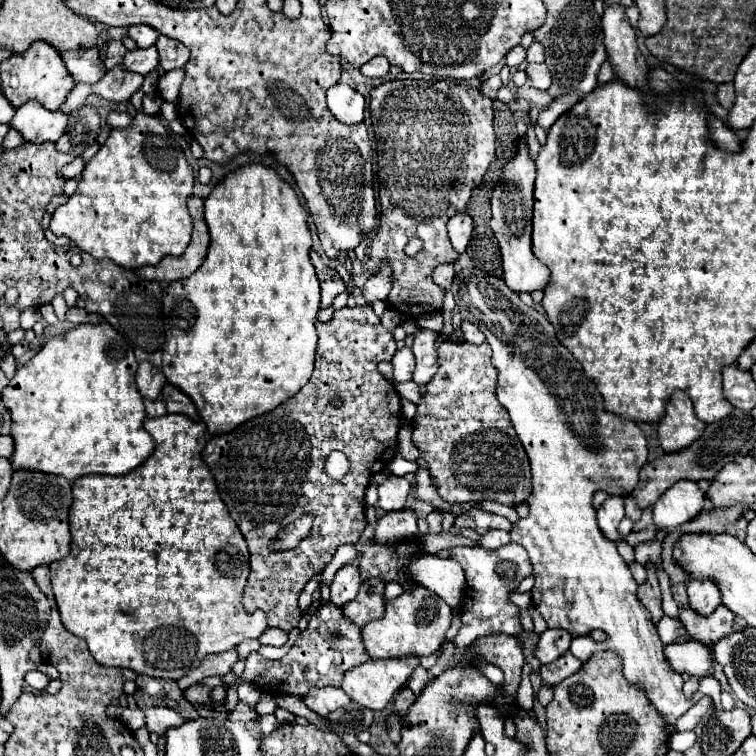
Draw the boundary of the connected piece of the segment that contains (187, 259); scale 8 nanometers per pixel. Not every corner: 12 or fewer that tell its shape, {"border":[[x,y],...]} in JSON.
{"border":[[187,199],[193,217],[193,241],[185,255],[163,257],[137,273],[145,279],[171,283],[193,275],[205,261],[209,229],[203,199]]}

